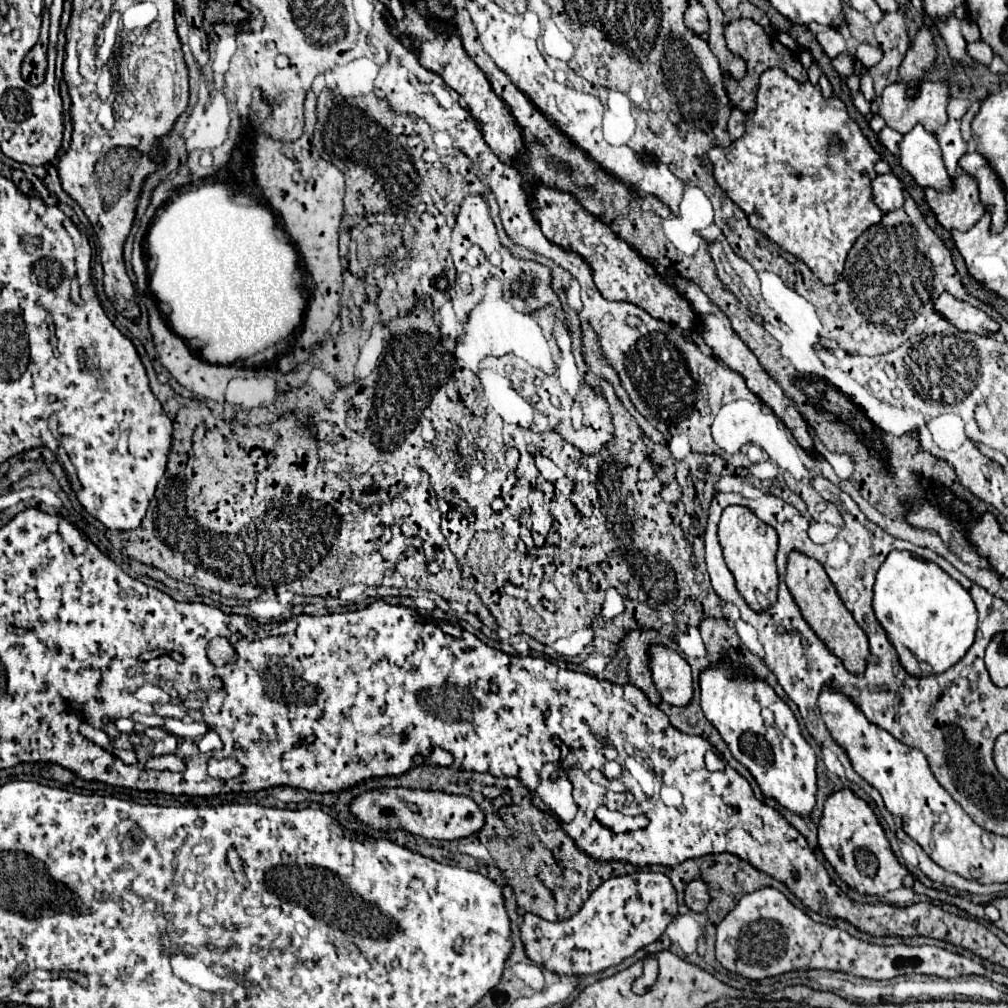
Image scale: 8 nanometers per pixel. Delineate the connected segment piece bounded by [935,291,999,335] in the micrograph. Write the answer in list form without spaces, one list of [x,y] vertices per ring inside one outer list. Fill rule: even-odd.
[[[943,291],[939,299],[935,299],[935,309],[959,331],[971,331],[977,335],[989,335],[993,331],[999,331],[999,325],[991,317],[987,317],[973,305],[955,299],[947,291]]]

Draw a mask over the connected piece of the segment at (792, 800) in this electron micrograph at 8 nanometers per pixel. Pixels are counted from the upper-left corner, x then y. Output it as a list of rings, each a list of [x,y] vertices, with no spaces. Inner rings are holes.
[[[725,659],[725,663],[711,665],[701,673],[699,687],[705,717],[721,733],[731,755],[749,769],[765,797],[775,799],[779,805],[799,817],[811,815],[817,795],[815,753],[803,739],[795,715],[777,695],[773,695],[775,691],[765,681],[737,681],[729,675],[729,669],[737,667]],[[757,691],[771,691],[771,711],[775,711],[777,727],[763,723]]]

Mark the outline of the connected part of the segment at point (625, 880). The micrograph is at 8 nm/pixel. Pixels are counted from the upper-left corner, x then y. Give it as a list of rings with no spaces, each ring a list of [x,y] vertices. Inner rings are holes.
[[[639,871],[623,877],[611,877],[607,879],[581,907],[581,911],[567,919],[567,921],[545,921],[537,917],[535,913],[525,913],[525,919],[521,923],[521,939],[525,943],[525,953],[531,961],[545,965],[553,973],[559,975],[591,975],[599,973],[607,967],[613,967],[621,963],[625,957],[631,957],[635,951],[643,949],[645,945],[657,941],[665,927],[673,921],[677,915],[677,893],[675,887],[671,885],[669,877],[663,873],[653,873],[653,871]]]

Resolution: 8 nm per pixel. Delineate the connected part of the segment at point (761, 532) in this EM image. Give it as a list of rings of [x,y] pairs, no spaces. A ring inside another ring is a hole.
[[[731,505],[723,511],[719,521],[719,543],[723,549],[725,563],[735,579],[735,587],[739,595],[747,601],[747,605],[755,613],[761,613],[765,607],[775,605],[779,587],[779,575],[775,567],[775,553],[777,553],[775,529],[761,523],[749,509]]]

